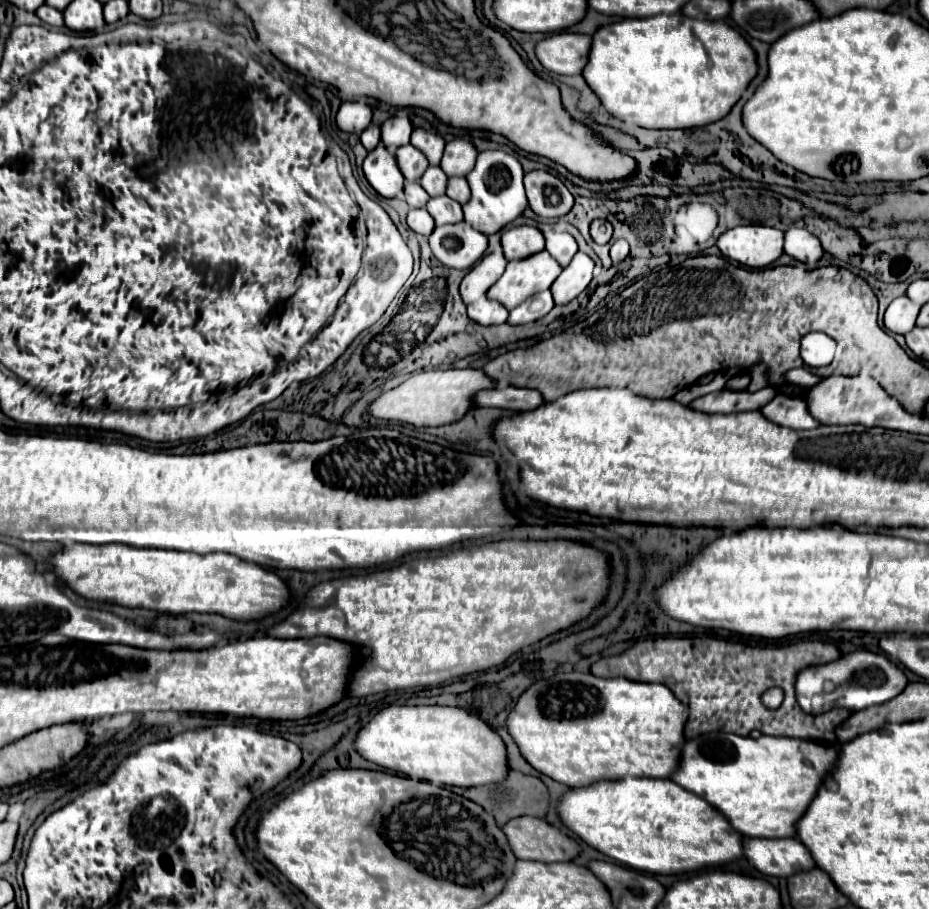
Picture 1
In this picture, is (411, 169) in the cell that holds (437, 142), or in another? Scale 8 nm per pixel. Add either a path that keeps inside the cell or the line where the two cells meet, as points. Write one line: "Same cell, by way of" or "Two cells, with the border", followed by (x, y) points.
Two cells, with the border (410, 144), (412, 144), (414, 147), (416, 147), (416, 149), (419, 149), (422, 153), (424, 153), (426, 159), (428, 159), (429, 161), (429, 165)

